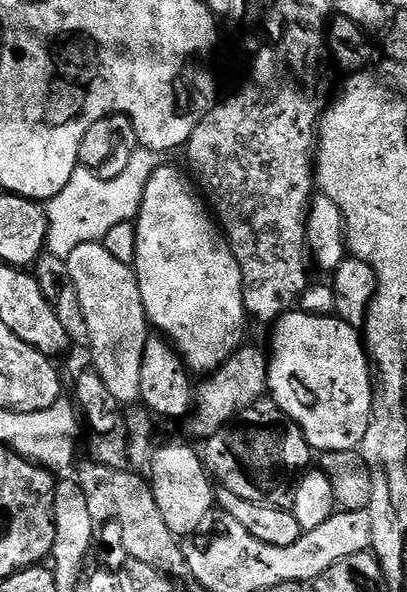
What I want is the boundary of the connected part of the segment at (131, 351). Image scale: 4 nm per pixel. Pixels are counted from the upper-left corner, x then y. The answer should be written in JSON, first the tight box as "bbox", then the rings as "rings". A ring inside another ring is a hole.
{"bbox":[65,242,151,406],"rings":[[[101,242],[75,246],[65,265],[71,274],[71,282],[75,282],[75,291],[79,293],[83,318],[87,318],[87,348],[93,351],[92,367],[99,378],[103,378],[107,390],[111,390],[111,398],[123,406],[136,405],[141,398],[139,378],[143,374],[143,350],[151,335],[136,272],[130,265],[111,258]]]}

